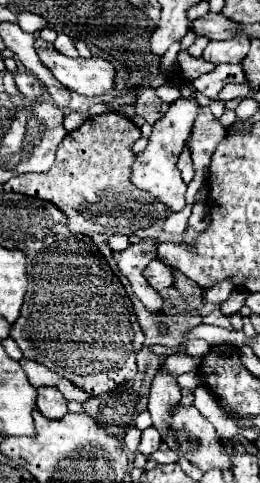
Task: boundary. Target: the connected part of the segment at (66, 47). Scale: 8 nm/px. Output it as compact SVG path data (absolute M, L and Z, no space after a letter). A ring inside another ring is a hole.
M58 35L58 39L54 41L54 47L56 47L62 55L68 55L68 57L78 57L76 45L74 45L74 41L72 41L68 35Z

